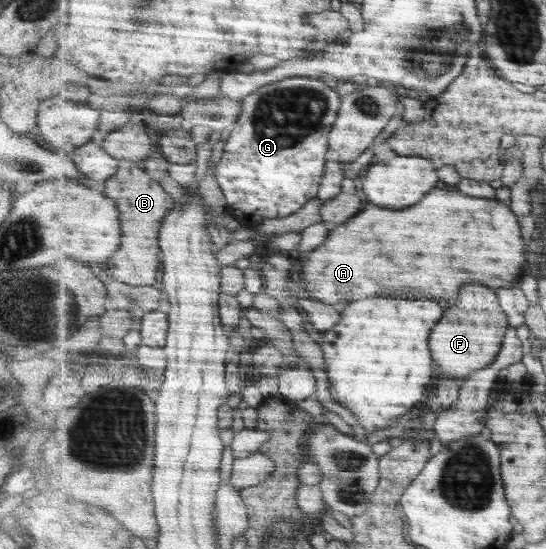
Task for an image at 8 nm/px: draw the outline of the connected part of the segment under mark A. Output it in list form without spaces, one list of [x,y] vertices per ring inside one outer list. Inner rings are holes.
[[[445,189],[431,191],[419,205],[411,209],[407,208],[405,211],[370,206],[367,208],[369,211],[361,211],[361,215],[339,225],[329,235],[329,241],[321,245],[321,249],[315,249],[299,258],[298,268],[294,275],[301,284],[297,295],[302,295],[302,297],[311,295],[317,301],[335,305],[343,301],[351,303],[351,301],[361,301],[367,297],[369,299],[381,297],[383,293],[389,297],[391,295],[399,297],[399,291],[401,291],[403,299],[437,297],[437,299],[447,299],[447,307],[451,307],[459,301],[459,293],[465,283],[483,281],[491,285],[493,289],[519,284],[520,278],[524,276],[521,273],[525,269],[525,263],[530,259],[525,259],[528,252],[525,251],[521,225],[519,225],[517,213],[511,207],[512,205],[508,206],[497,198],[469,197],[469,195],[463,195],[461,191],[455,193],[455,191],[445,191]]]

